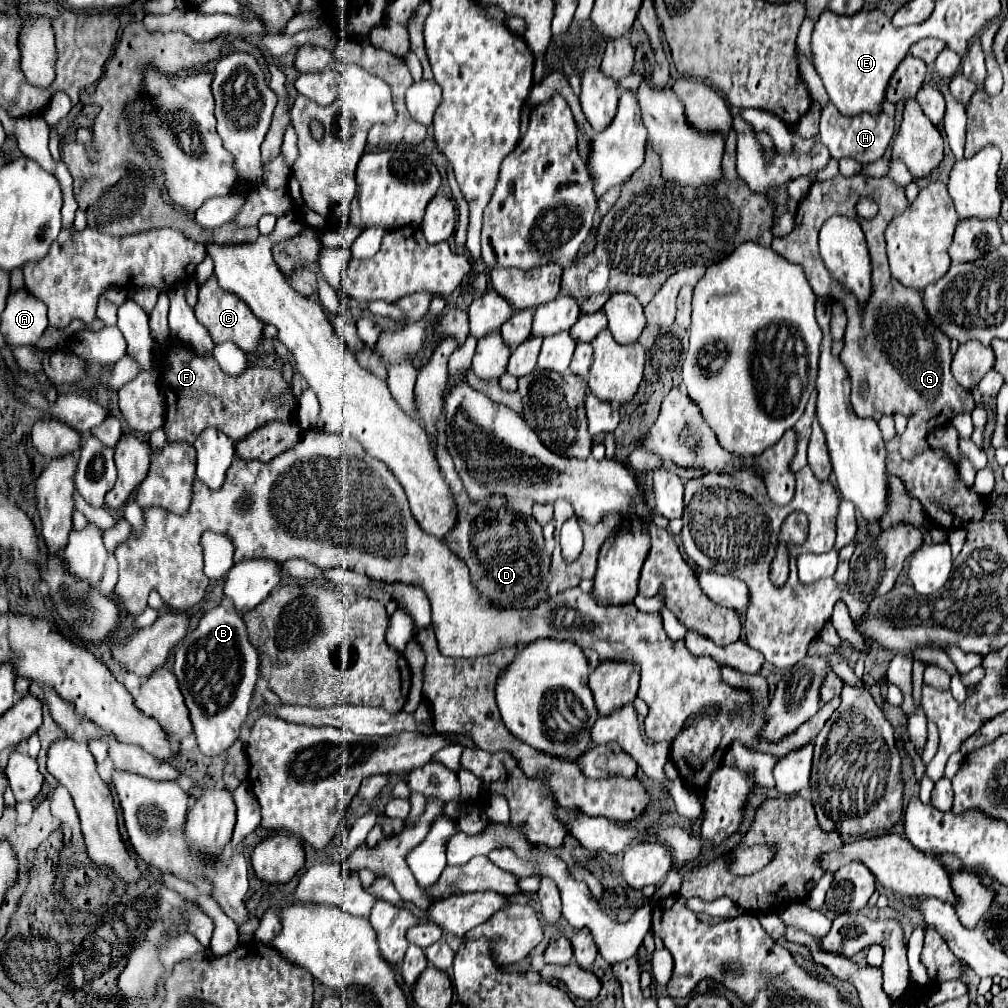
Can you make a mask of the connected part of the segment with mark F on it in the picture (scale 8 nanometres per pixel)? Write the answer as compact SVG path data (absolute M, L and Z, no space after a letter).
M169 345L165 347L163 355L165 369L159 385L162 386L167 405L165 433L169 441L193 443L195 437L199 437L207 427L215 427L227 437L239 441L267 421L285 419L277 417L275 395L287 393L289 385L278 370L248 367L243 375L231 377L219 369L213 357L197 357L183 345Z

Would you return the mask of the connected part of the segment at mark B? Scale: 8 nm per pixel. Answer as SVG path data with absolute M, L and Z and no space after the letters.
M225 605L207 611L197 629L177 647L173 671L191 711L199 749L205 755L219 755L239 739L259 679L259 663L259 651L247 637L243 613L233 607L227 609Z

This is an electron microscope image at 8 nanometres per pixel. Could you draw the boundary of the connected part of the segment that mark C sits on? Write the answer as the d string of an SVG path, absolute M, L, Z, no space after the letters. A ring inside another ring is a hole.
M211 277L207 283L199 287L199 301L195 305L195 317L199 319L201 325L209 329L215 343L233 341L245 353L253 353L263 339L265 323L259 317L255 317L255 313L249 309L249 305L245 305L245 301L241 301L237 295L229 291L223 291L217 283L217 277Z

